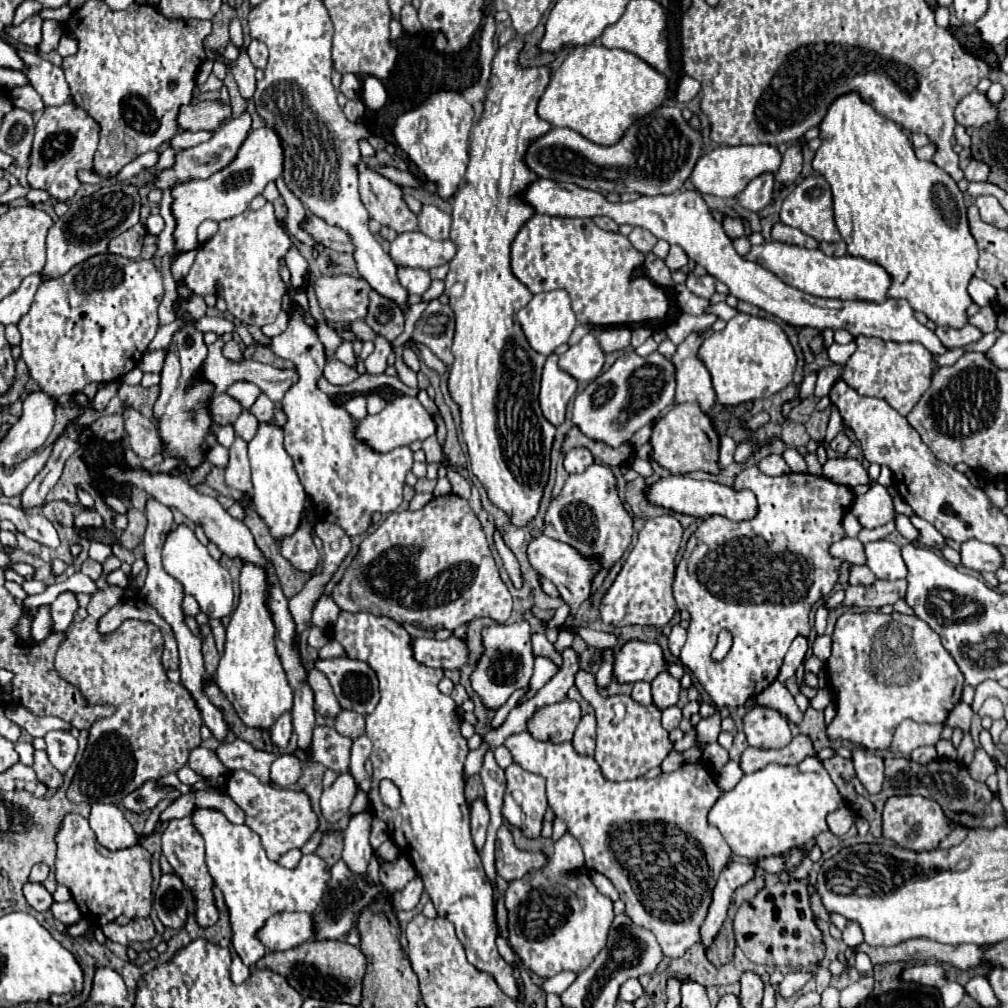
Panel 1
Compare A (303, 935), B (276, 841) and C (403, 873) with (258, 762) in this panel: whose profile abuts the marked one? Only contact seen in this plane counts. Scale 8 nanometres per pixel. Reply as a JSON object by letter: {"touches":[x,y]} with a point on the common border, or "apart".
{"A":"apart","B":{"touches":[252,774]},"C":"apart"}

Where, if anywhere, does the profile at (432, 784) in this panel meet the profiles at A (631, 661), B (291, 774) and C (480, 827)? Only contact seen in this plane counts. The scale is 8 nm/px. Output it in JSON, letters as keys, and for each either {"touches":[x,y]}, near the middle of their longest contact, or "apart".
{"A":"apart","B":"apart","C":{"touches":[470,832]}}

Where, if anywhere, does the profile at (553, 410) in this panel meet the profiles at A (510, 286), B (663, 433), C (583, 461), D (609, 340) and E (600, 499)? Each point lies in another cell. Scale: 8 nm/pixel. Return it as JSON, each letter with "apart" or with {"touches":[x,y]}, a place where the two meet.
{"A":{"touches":[538,396]},"B":"apart","C":"apart","D":"apart","E":"apart"}

